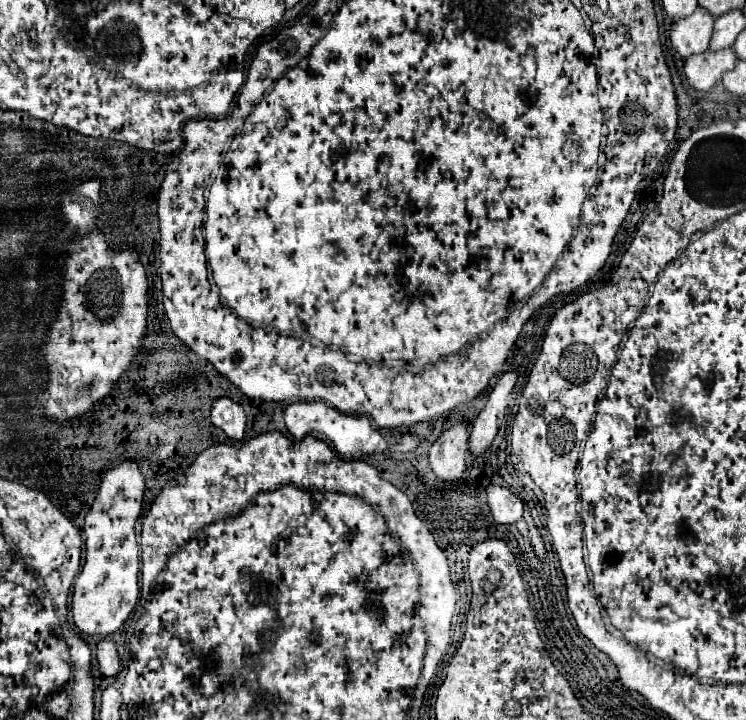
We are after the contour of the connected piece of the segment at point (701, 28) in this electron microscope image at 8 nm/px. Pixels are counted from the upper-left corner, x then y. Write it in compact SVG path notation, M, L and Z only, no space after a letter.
M698 6L690 16L684 16L684 20L676 20L672 24L672 32L670 32L672 46L682 58L704 52L710 44L712 24L714 24L714 16Z

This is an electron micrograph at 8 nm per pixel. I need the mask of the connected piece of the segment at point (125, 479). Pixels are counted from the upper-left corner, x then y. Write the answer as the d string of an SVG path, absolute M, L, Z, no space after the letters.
M126 460L110 468L100 482L98 496L86 514L86 562L74 582L72 614L78 630L88 636L108 636L118 630L130 612L135 610L140 596L140 549L134 524L142 510L146 476L136 460Z

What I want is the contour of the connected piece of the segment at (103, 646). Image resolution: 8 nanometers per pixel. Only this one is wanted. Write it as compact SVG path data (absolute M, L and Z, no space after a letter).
M108 638L100 640L98 646L96 646L96 658L98 658L98 664L100 664L100 672L102 672L102 678L108 680L108 678L114 678L118 672L120 672L120 658L118 658L118 652L116 652L116 644Z

